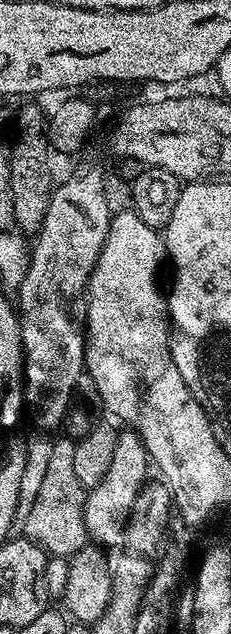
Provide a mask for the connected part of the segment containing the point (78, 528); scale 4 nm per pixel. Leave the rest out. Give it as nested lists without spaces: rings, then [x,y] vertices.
[[[72,437],[52,441],[52,452],[45,477],[26,518],[21,522],[24,537],[36,542],[48,555],[71,557],[86,547],[88,532],[82,522],[82,506],[87,495],[75,475],[75,444]]]

